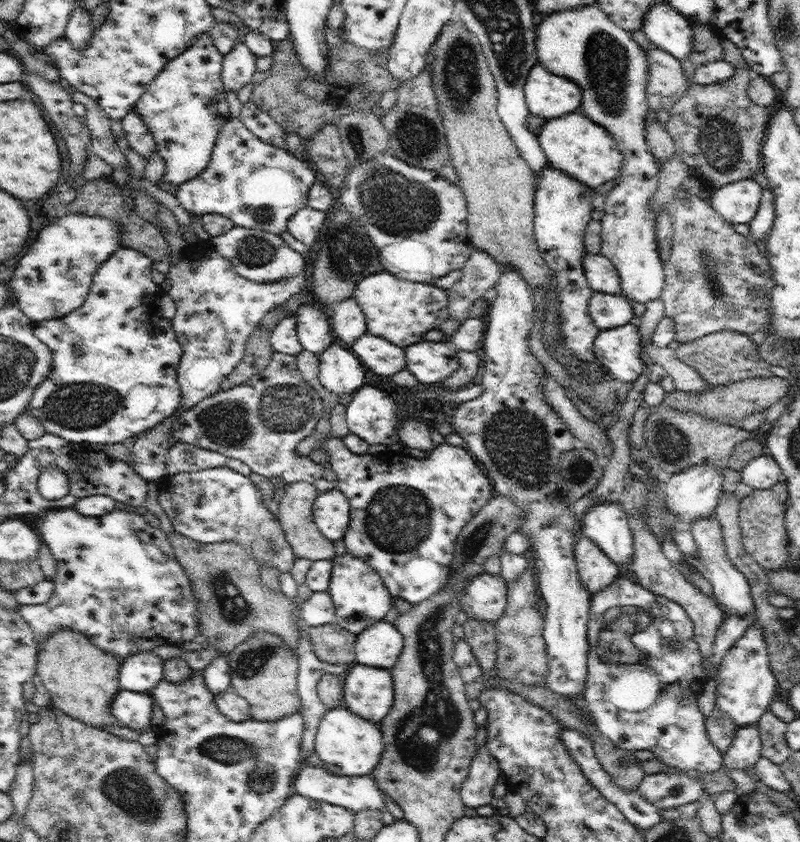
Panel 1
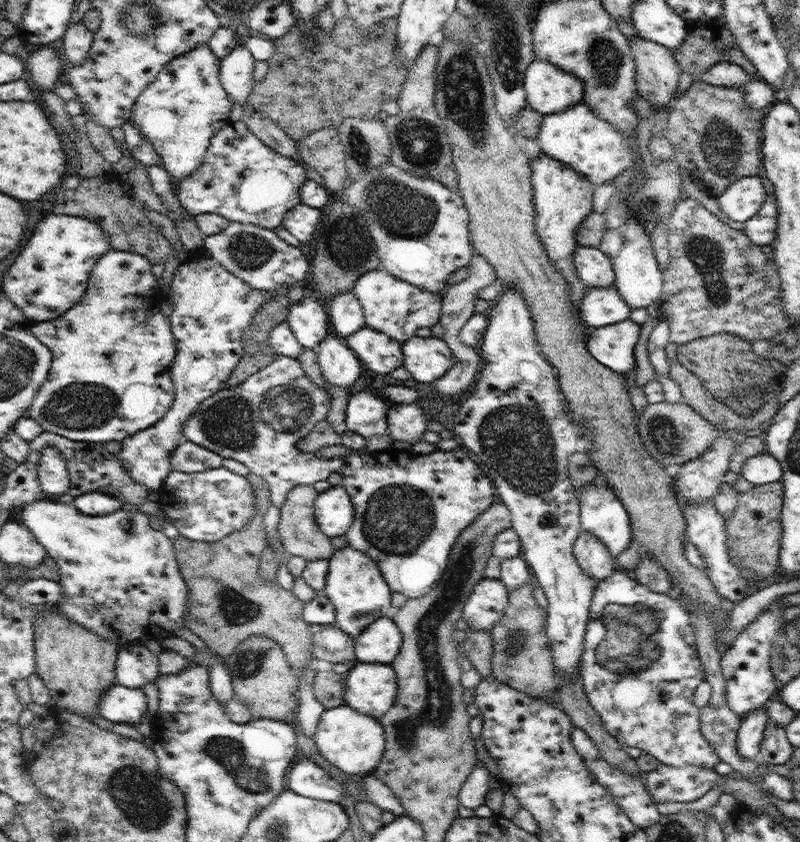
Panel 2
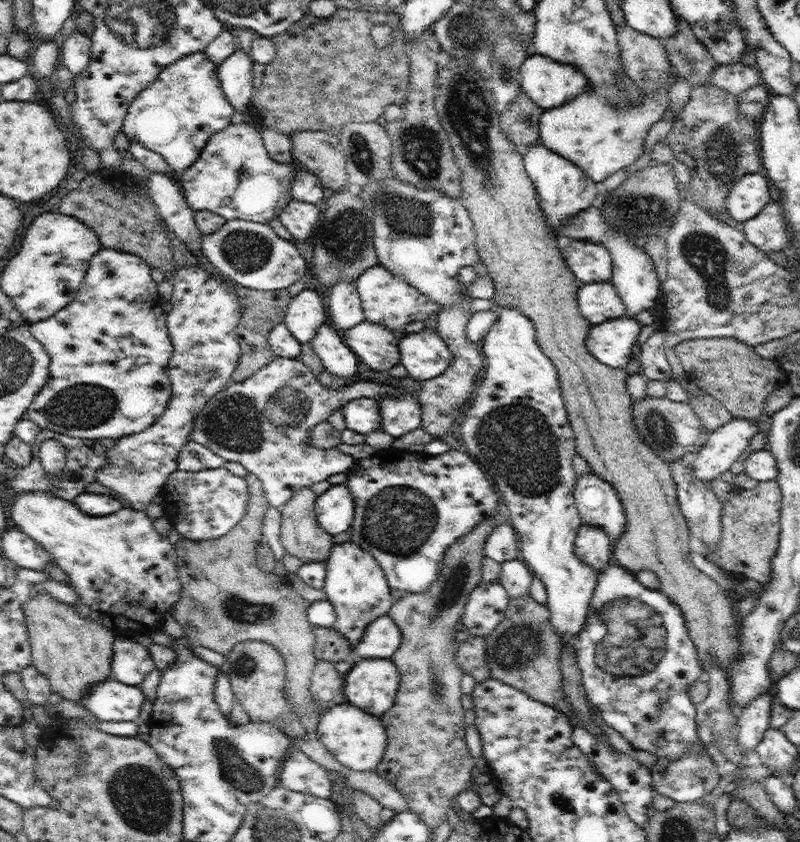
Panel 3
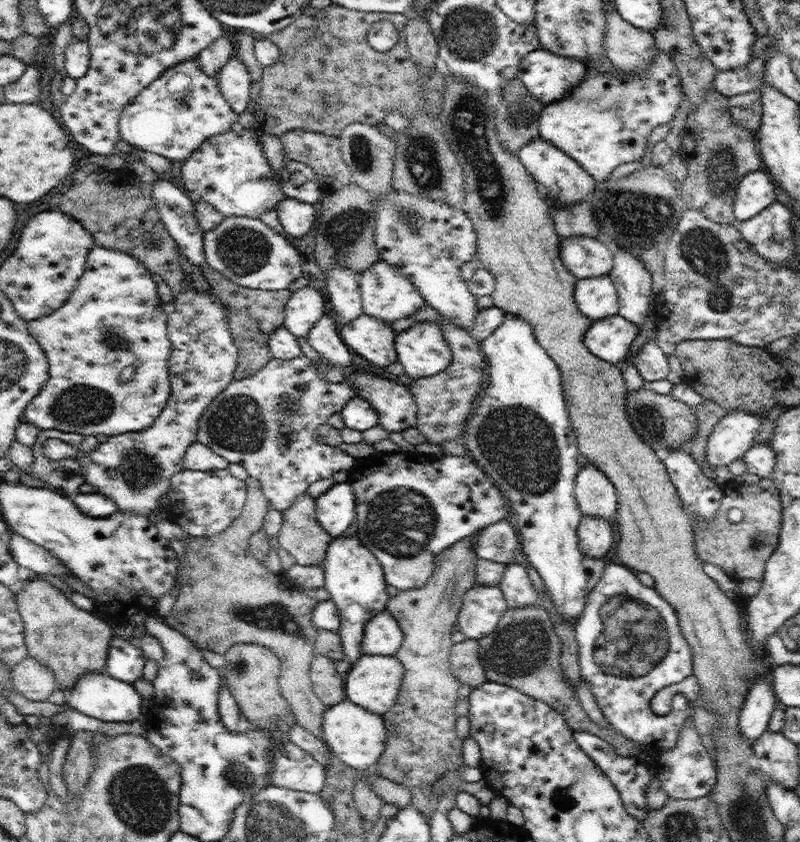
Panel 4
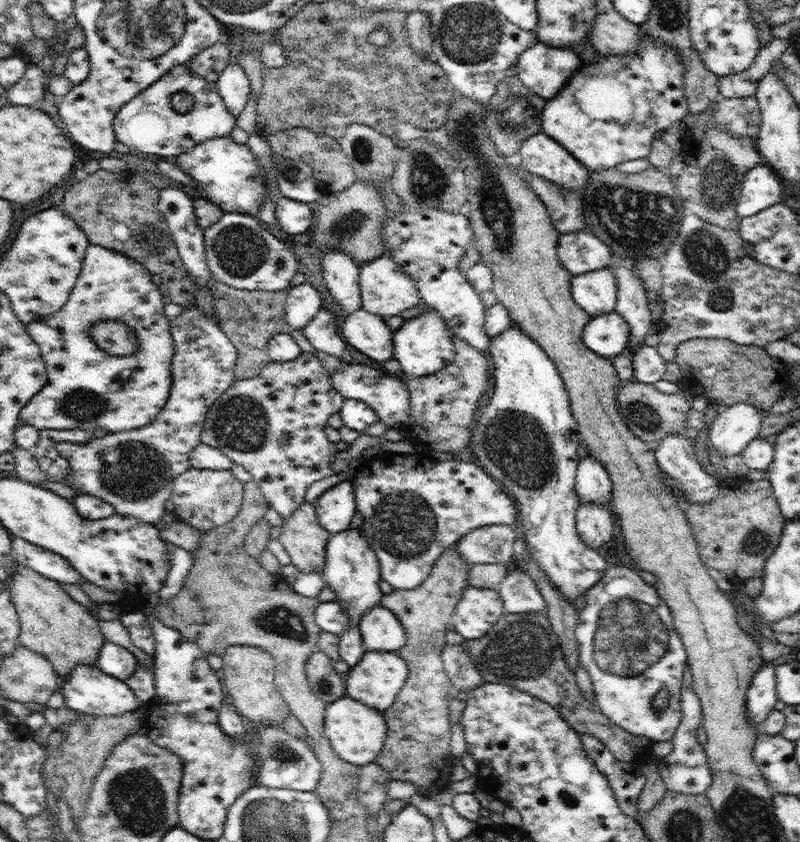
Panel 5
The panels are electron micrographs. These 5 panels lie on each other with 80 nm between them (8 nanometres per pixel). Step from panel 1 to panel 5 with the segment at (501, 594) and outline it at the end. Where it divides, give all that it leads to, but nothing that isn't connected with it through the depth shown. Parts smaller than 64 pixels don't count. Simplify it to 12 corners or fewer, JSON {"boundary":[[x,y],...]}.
{"boundary":[[468,586],[451,623],[478,639],[505,612],[497,588]]}

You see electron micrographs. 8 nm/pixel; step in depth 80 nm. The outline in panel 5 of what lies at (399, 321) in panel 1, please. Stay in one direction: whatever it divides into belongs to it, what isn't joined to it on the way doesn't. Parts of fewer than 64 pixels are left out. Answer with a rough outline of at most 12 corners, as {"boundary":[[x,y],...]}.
{"boundary":[[388,252],[361,265],[361,308],[385,319],[422,304]]}

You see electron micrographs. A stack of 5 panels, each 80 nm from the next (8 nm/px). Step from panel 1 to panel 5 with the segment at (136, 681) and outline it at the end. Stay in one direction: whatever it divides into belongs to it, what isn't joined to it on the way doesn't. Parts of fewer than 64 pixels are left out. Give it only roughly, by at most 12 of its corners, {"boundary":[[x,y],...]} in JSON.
{"boundary":[[106,640],[94,666],[125,681],[137,660],[126,648]]}

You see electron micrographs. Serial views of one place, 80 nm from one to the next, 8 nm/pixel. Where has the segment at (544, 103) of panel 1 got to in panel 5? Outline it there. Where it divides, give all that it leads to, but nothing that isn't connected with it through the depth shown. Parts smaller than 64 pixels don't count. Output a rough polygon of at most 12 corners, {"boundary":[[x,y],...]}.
{"boundary":[[539,41],[520,53],[517,75],[545,101],[583,65],[569,48]]}

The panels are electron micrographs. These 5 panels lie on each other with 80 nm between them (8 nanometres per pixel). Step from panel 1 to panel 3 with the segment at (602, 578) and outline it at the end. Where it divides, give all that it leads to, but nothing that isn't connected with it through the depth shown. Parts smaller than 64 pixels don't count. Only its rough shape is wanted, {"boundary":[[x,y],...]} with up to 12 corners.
{"boundary":[[582,522],[578,560],[601,572],[613,547],[601,526]]}

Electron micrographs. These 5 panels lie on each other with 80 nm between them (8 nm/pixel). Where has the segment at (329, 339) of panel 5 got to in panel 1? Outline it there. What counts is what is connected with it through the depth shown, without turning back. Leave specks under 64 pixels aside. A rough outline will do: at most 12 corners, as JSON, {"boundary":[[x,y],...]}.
{"boundary":[[332,342],[319,356],[324,388],[348,400],[366,369],[347,346]]}

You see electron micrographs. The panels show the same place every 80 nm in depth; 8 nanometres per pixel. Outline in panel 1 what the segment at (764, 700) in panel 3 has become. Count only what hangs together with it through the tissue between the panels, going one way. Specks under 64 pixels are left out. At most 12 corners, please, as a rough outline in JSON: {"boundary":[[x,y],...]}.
{"boundary":[[759,722],[739,727],[723,766],[747,770],[761,757]]}

